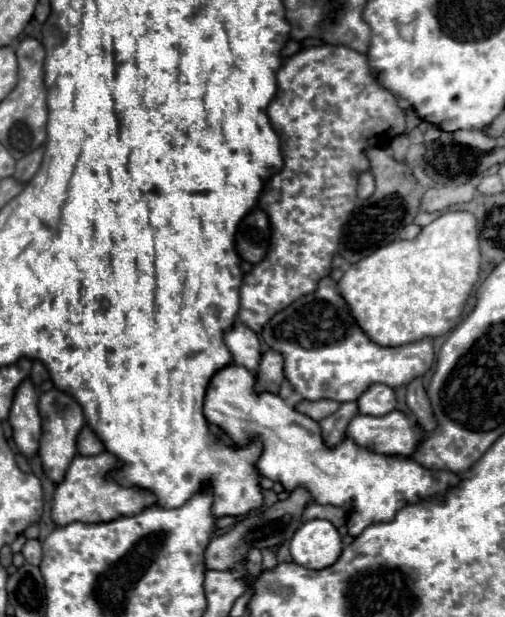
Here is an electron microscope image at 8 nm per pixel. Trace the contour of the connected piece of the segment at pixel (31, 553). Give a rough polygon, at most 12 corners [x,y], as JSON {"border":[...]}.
{"border":[[28,540],[22,548],[26,564],[40,566],[42,544]]}

